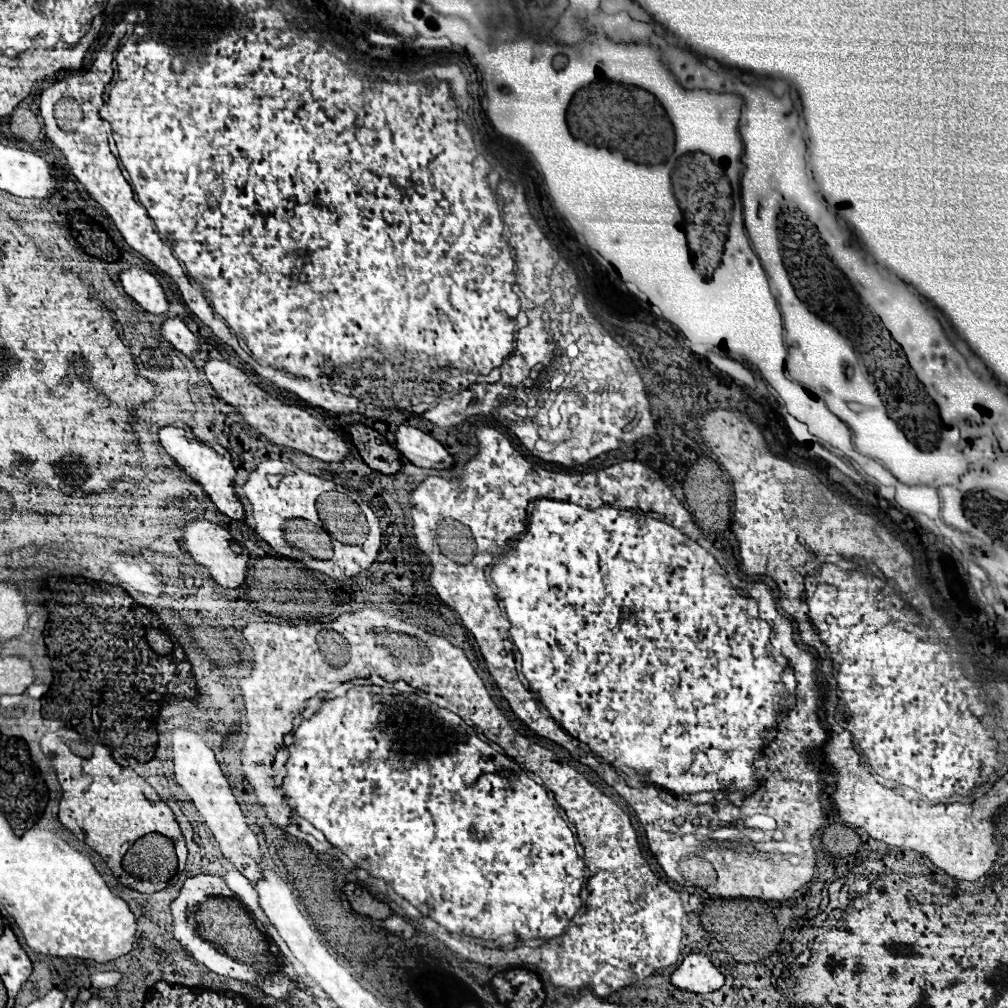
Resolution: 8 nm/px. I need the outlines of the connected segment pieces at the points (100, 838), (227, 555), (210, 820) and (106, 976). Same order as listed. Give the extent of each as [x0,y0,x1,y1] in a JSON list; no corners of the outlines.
[[40,729,180,893],[180,521,248,587],[172,727,260,883],[92,971,120,989]]

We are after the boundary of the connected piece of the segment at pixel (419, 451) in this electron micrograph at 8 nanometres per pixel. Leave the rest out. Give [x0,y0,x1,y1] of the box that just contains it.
[396,425,452,469]

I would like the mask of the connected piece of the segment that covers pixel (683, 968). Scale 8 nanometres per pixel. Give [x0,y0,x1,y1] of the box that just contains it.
[670,955,724,993]

